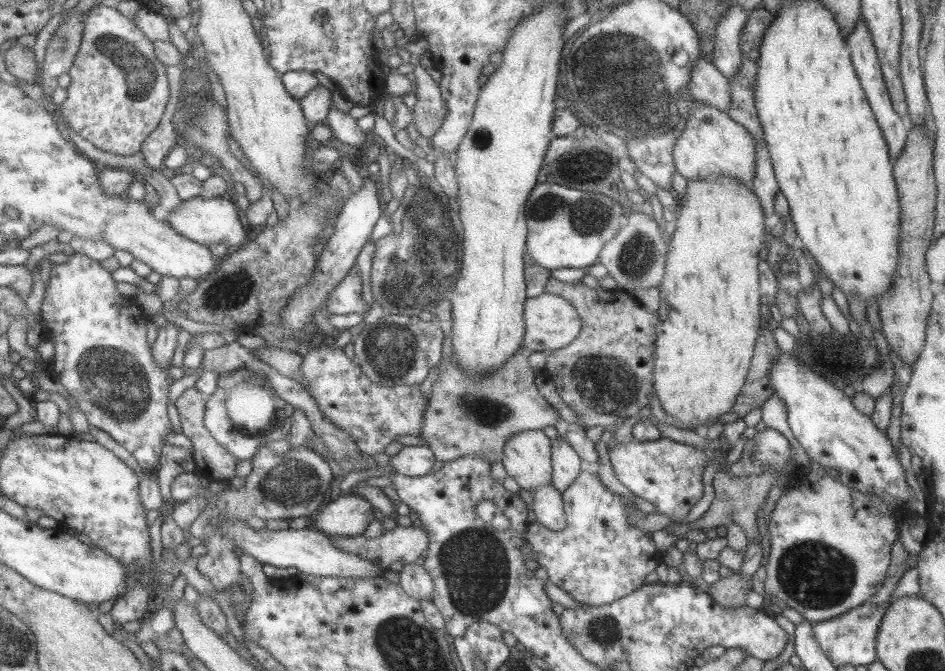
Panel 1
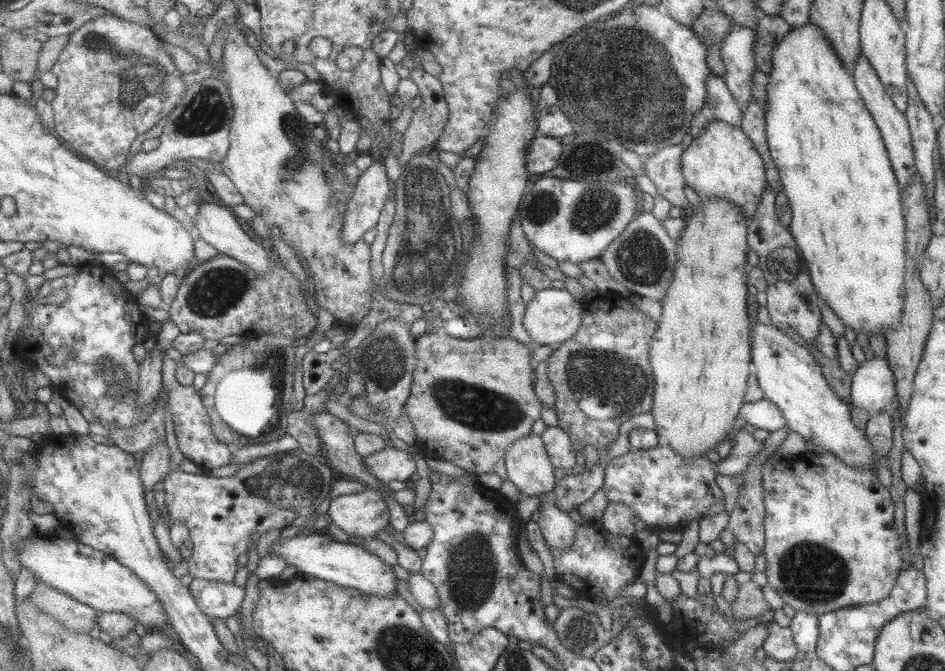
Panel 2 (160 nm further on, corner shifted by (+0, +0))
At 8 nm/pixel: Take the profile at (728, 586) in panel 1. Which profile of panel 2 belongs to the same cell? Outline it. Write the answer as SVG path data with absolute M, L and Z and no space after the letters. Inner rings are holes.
M752 581L737 584L736 598L729 603L729 607L736 619L753 618L765 611L772 611L764 600L760 587Z

